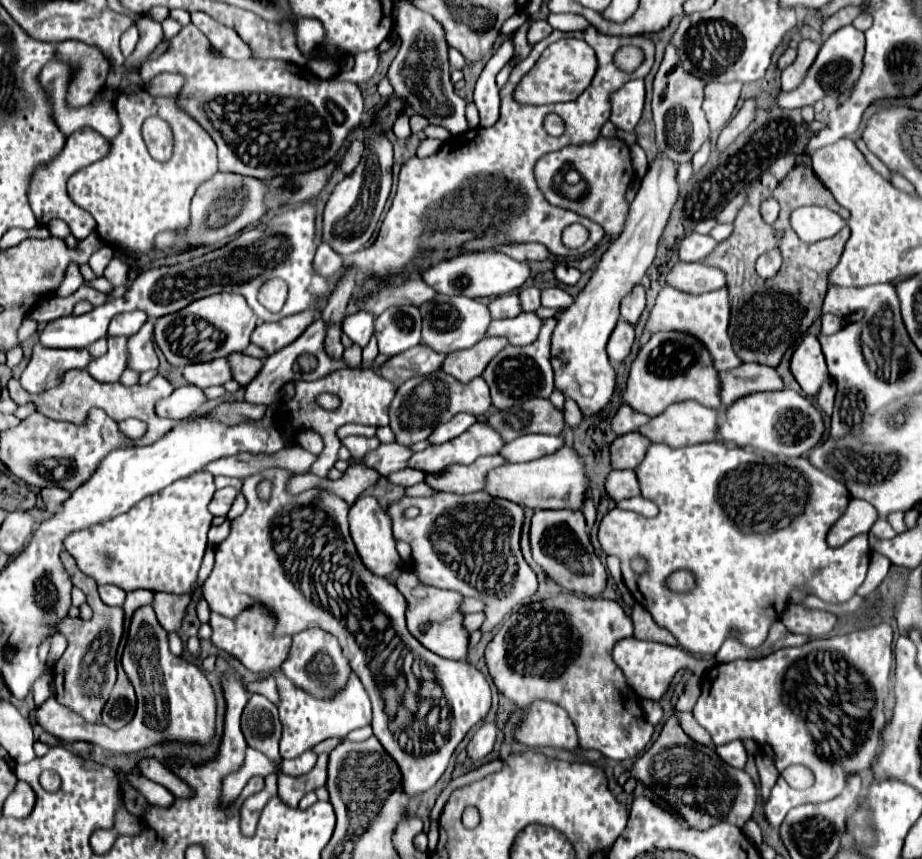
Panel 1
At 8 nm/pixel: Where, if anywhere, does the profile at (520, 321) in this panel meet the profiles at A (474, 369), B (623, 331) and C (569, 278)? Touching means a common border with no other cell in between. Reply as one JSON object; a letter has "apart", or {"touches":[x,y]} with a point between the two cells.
{"A":{"touches":[499,336]},"B":"apart","C":"apart"}

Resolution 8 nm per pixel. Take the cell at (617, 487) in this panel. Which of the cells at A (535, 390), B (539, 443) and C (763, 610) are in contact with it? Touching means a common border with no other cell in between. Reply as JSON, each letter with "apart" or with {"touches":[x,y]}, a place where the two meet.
{"A":"apart","B":"apart","C":{"touches":[637,481]}}

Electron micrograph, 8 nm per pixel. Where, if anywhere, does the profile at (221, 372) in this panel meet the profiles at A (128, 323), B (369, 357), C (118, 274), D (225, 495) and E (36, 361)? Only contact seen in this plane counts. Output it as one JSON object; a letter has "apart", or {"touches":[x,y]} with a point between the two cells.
{"A":"apart","B":"apart","C":"apart","D":"apart","E":"apart"}

